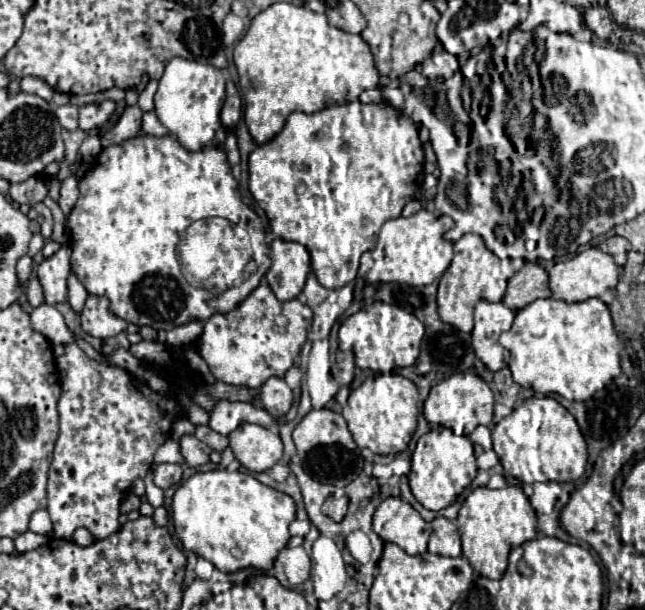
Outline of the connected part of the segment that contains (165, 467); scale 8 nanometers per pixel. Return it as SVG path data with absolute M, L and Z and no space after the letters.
M169 463L157 465L157 469L155 469L155 485L161 487L161 489L169 489L171 485L181 481L181 473L183 473L181 465L169 465Z

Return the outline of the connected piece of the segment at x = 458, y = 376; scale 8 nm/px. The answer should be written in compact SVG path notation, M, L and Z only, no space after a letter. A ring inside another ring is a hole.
M455 373L431 387L425 399L423 415L431 426L451 429L455 435L469 435L479 425L493 425L493 391L489 385L473 373Z

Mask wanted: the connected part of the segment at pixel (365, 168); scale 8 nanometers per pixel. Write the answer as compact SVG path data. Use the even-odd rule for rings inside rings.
M353 101L353 103L343 103L343 105L331 105L331 107L325 107L325 109L315 111L315 113L301 113L301 111L291 113L287 117L287 123L285 123L283 131L279 135L275 135L275 139L271 139L265 145L259 145L251 153L248 159L248 171L251 175L248 184L249 191L255 197L255 201L259 203L259 207L265 211L273 233L277 237L285 239L285 241L295 241L295 243L301 243L303 247L307 247L307 251L311 255L311 269L313 269L315 277L319 279L319 283L323 287L335 289L335 287L343 287L343 285L351 283L357 277L359 259L365 251L375 247L375 239L377 239L377 233L379 233L381 225L389 219L397 219L401 215L403 207L411 199L417 197L417 193L421 189L421 183L423 183L423 147L421 147L419 133L415 129L413 121L407 115L403 115L401 111L393 109L387 103L365 105L361 101Z

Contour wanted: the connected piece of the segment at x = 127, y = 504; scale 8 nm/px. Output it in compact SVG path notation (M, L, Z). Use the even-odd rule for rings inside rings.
M130 493L121 503L120 513L129 514L133 510L139 510L140 504L140 498Z

